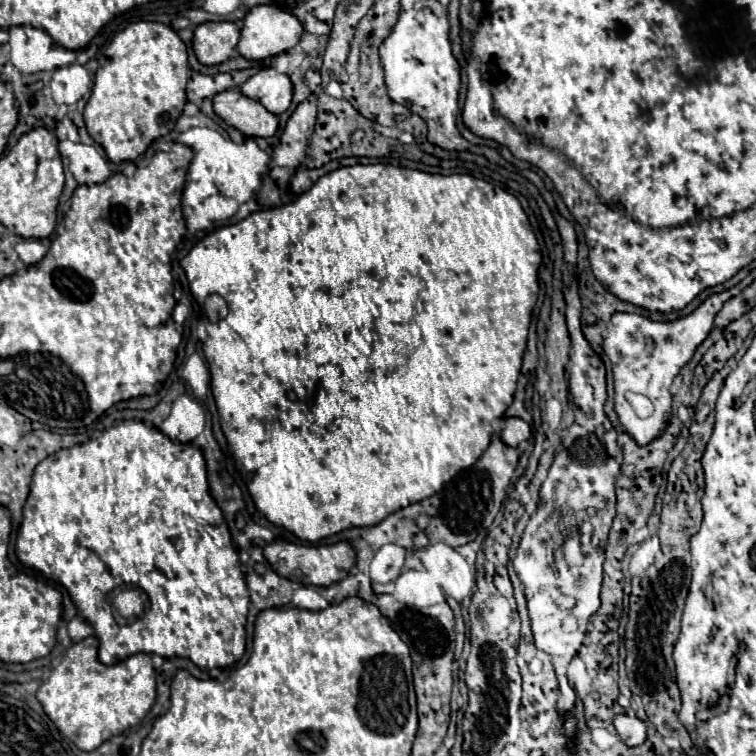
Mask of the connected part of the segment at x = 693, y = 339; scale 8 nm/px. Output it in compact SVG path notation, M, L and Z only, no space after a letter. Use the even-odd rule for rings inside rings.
M747 280L737 284L735 288L709 296L695 312L689 316L683 316L675 322L651 322L649 318L643 318L639 314L623 314L617 312L609 320L609 332L603 340L603 350L607 352L611 364L613 364L613 378L615 378L615 412L619 416L621 426L627 430L627 434L641 446L647 446L655 438L659 438L665 432L665 426L669 424L671 414L671 402L673 396L669 392L673 378L679 374L679 370L693 358L697 346L709 336L713 328L715 314L723 308L723 304L737 296L747 286ZM651 338L655 342L655 350L649 352L645 348L645 340ZM625 392L643 394L653 402L653 414L647 418L639 418L625 398Z

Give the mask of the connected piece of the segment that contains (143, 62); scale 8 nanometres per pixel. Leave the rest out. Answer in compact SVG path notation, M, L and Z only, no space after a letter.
M135 22L115 34L103 58L83 120L89 136L103 146L107 158L119 164L135 160L155 138L175 128L187 102L187 48L173 28L159 22Z

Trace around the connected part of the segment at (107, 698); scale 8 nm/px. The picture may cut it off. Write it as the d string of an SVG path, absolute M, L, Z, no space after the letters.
M89 636L73 644L67 650L63 662L51 670L49 680L43 682L41 688L37 690L37 700L41 702L45 714L53 720L61 734L67 736L79 750L95 750L111 736L119 736L127 728L139 724L155 702L155 670L151 666L149 654L135 654L119 664L105 666L97 660L97 646L99 640L95 636Z

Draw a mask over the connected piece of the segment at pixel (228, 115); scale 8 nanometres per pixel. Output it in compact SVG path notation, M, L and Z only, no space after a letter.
M225 90L213 98L213 110L229 126L251 138L269 138L277 132L277 116L239 90Z

